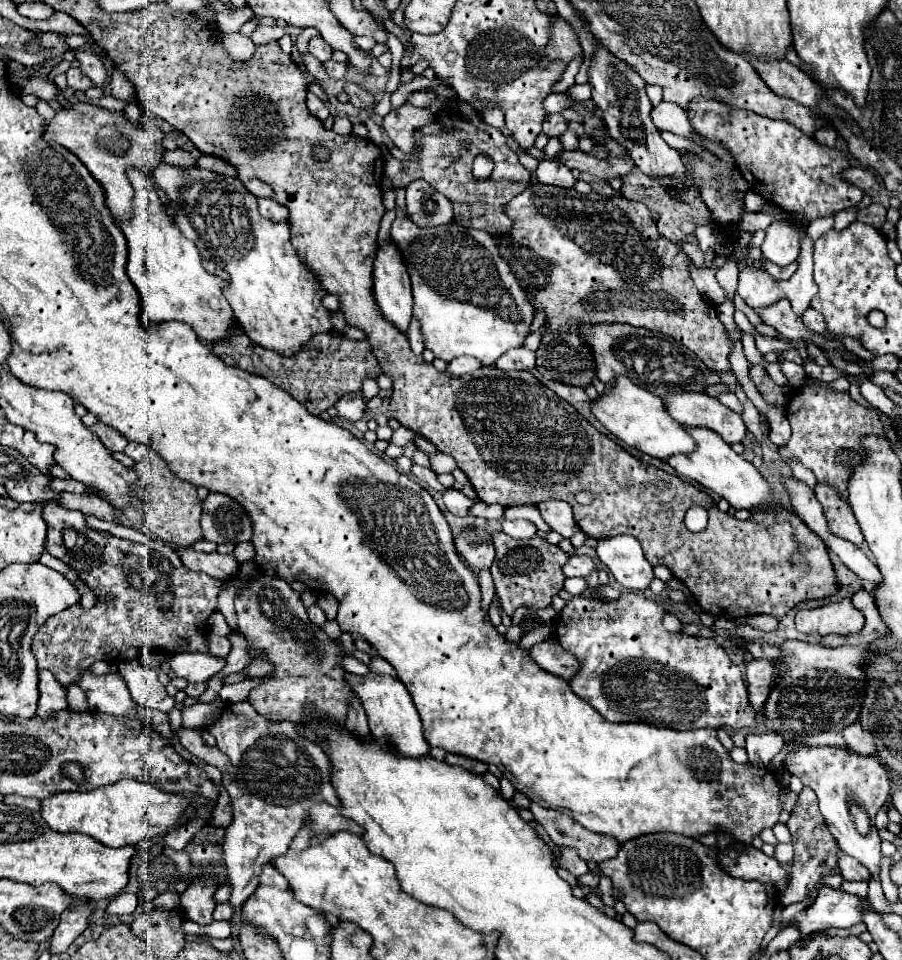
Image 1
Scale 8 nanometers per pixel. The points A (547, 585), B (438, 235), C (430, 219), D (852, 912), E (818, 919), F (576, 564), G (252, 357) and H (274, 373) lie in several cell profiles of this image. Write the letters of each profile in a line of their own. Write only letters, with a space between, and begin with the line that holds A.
A
B
C
D E
F
G H

